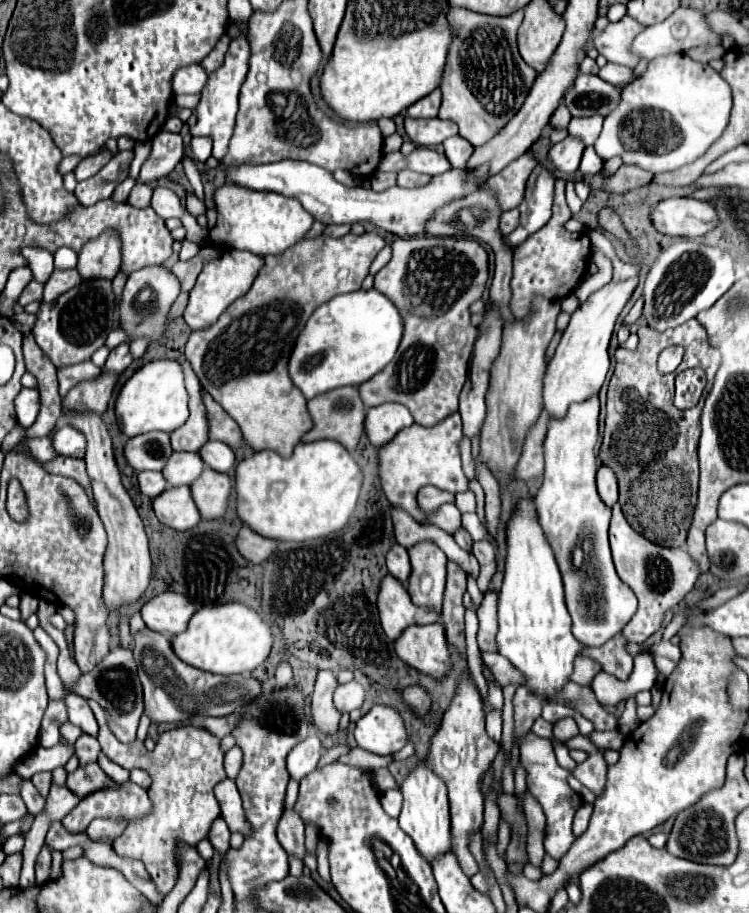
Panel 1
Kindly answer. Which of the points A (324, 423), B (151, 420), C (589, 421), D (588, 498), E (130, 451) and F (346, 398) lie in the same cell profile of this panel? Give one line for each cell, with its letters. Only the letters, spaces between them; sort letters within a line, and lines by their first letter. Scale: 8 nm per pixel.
A F
B
C D
E

